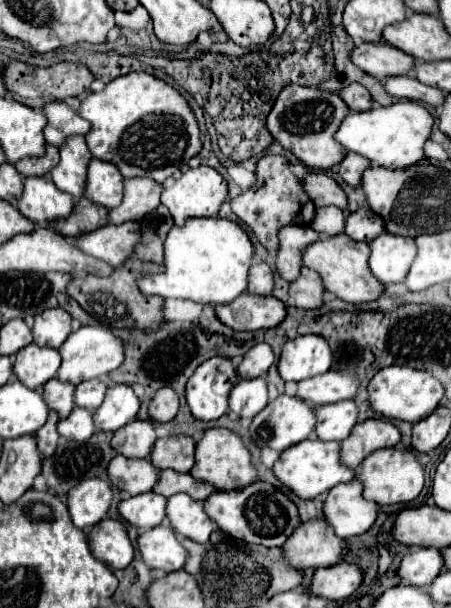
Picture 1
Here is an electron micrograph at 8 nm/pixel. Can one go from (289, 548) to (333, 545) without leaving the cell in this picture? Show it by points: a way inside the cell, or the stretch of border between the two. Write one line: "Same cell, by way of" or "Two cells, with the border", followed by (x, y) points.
Same cell, by way of (311, 542)

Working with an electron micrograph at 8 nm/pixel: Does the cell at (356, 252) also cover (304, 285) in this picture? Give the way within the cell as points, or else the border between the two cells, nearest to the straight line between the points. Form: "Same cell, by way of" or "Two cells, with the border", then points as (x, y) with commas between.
Two cells, with the border (303, 266), (308, 266), (310, 269), (313, 269), (314, 271), (316, 271), (316, 273), (320, 274), (326, 294)

